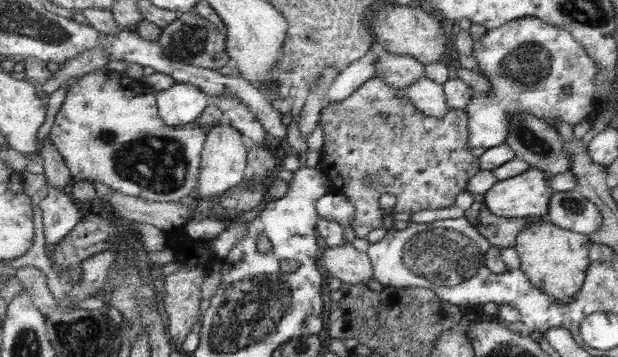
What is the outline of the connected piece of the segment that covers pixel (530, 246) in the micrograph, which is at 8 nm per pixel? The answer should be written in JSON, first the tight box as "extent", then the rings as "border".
{"extent":[514,217,592,304],"border":[[[547,217],[531,223],[521,231],[514,248],[521,258],[521,270],[532,281],[533,287],[553,295],[556,303],[569,304],[582,291],[592,258],[589,256],[592,243],[587,235],[559,227]]]}

